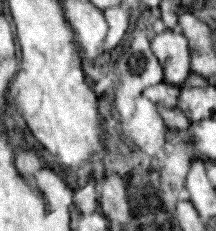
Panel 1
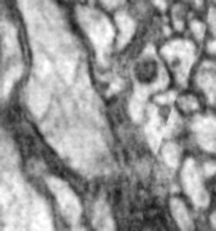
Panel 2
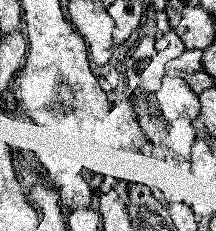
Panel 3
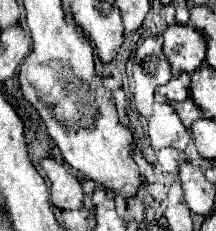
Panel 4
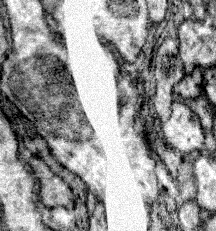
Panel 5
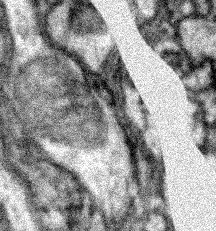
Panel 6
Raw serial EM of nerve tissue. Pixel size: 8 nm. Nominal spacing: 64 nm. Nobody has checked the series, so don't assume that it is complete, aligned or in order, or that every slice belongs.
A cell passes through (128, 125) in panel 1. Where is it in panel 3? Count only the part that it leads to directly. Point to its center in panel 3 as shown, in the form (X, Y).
(175, 97)

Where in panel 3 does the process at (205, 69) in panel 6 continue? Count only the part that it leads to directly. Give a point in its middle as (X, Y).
(190, 62)

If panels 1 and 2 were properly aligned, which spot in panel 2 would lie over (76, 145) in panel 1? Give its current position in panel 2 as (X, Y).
(85, 149)

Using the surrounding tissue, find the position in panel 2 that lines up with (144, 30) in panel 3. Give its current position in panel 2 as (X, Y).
(148, 34)

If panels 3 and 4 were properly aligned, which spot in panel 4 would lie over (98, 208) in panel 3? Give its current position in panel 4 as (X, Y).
(93, 213)

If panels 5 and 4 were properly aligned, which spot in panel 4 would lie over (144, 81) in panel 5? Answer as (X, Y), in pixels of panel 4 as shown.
(122, 86)

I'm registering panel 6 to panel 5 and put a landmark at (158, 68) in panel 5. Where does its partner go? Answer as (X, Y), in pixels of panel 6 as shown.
(124, 78)

